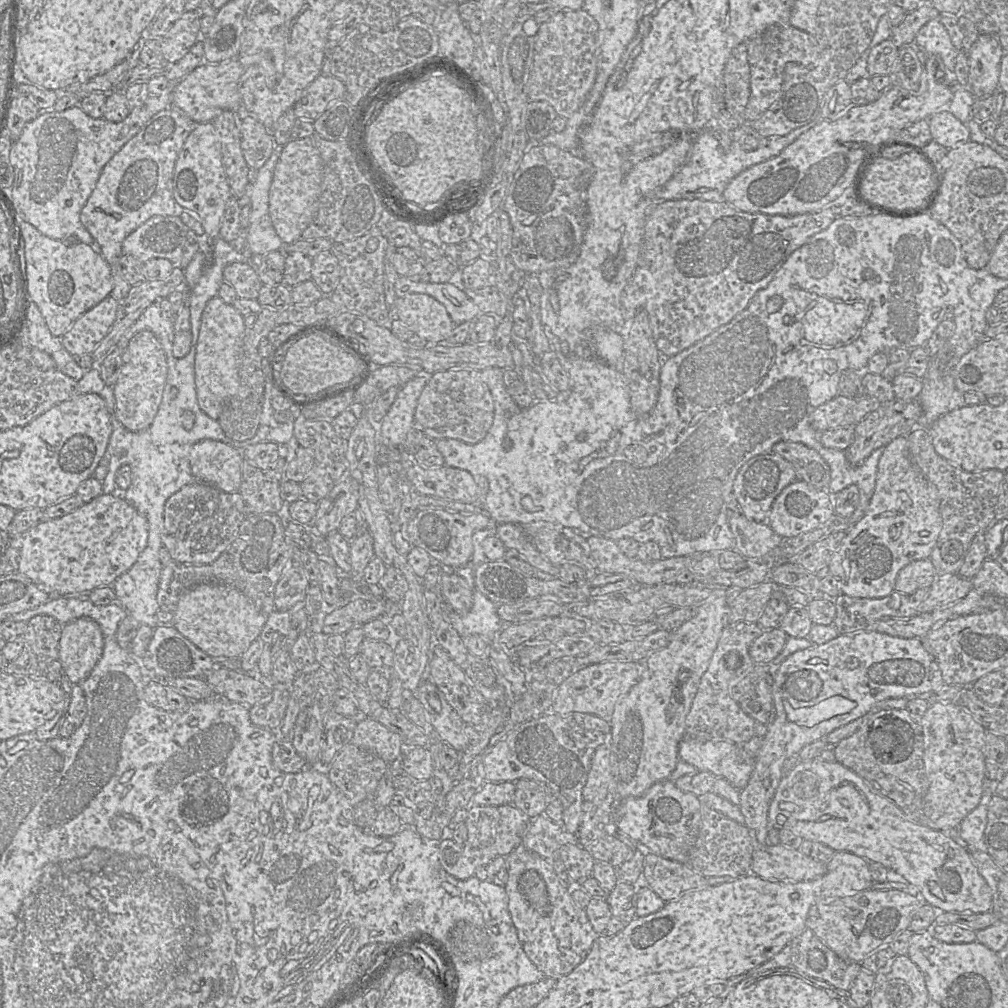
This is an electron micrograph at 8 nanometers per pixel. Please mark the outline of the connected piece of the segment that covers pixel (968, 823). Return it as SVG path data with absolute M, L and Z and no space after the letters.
M985 776L980 803L958 826L959 836L967 844L967 847L987 852L984 831L987 824L988 804L994 795L996 794L993 794L990 789L990 779Z

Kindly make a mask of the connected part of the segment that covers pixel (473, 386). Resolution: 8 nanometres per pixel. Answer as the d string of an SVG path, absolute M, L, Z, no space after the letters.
M472 369L435 372L422 390L414 417L416 427L424 435L437 440L451 438L468 444L483 440L495 416L492 394L481 378L481 371Z

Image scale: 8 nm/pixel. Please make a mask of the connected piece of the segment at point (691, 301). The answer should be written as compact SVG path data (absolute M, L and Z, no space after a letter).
M693 198L658 202L647 210L636 268L621 296L624 318L626 322L632 321L637 310L644 308L648 313L654 341L659 353L664 359L674 356L704 339L742 312L756 292L769 284L790 254L806 243L813 235L826 229L838 215L838 206L796 215L769 215L745 212L725 201L716 202Z

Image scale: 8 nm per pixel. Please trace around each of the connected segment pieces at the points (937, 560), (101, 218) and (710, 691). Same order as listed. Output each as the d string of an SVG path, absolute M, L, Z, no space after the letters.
M916 427L906 438L913 461L923 475L935 485L940 496L939 509L943 525L929 559L937 576L956 574L974 537L980 532L985 532L996 518L998 498L1006 485L1004 472L967 472L958 468L935 451L930 428Z
M172 106L154 115L103 167L94 190L81 210L81 223L96 240L101 254L111 267L113 288L110 296L118 301L123 299L131 288L118 265L119 258L123 255L122 244L125 238L154 216L179 217L184 211L173 196L173 173L182 146L197 124Z
M739 622L725 627L709 666L700 679L697 693L686 717L685 739L743 744L755 736L756 721L746 715L732 699L730 689L756 666L750 657L749 647L763 632L757 623Z

